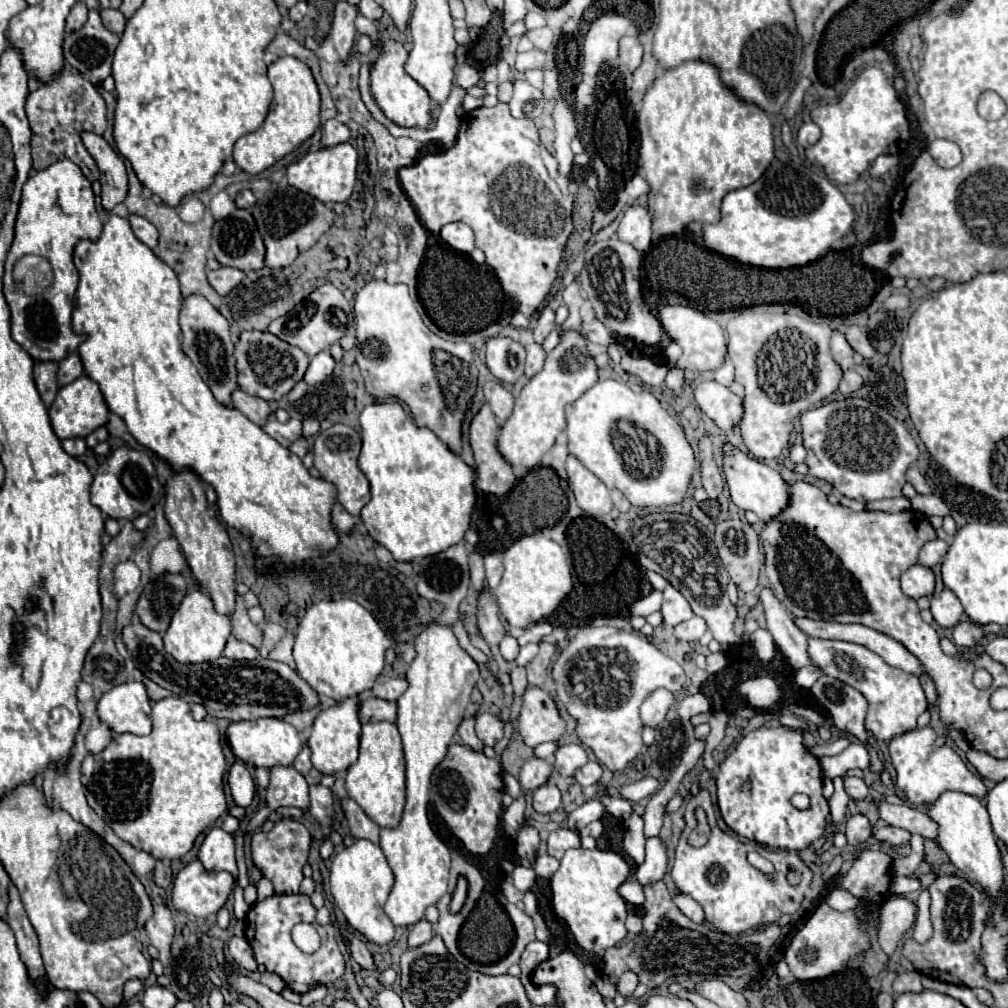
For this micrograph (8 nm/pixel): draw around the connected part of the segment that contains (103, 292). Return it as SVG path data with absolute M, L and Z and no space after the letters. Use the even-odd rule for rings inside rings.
M110 213L102 235L96 241L80 239L76 243L74 265L80 273L80 285L76 291L72 327L76 333L88 335L88 339L80 343L78 355L86 375L100 385L110 411L124 419L134 439L158 453L174 469L194 469L216 489L222 521L252 539L258 555L256 567L272 565L276 561L290 565L294 561L324 555L336 547L338 537L330 523L336 487L324 479L312 477L296 455L252 423L244 413L214 399L212 391L198 375L198 369L182 351L182 331L178 325L182 293L176 273L158 259L150 247L136 239L128 219Z

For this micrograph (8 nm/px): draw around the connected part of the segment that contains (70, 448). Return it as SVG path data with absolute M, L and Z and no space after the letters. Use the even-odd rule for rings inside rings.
M82 437L64 439L64 441L62 441L62 447L64 447L64 451L66 451L68 455L72 455L72 457L80 457L80 455L84 455L84 451L88 449L88 447L86 447L86 441L84 441Z

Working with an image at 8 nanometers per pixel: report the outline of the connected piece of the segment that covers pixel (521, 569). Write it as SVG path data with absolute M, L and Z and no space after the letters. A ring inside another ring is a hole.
M554 527L524 535L504 551L504 575L494 597L512 627L528 627L548 617L573 589L572 554L566 543L554 539Z

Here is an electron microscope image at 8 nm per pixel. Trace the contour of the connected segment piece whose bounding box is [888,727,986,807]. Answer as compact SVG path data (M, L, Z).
M932 727L912 729L894 737L888 745L888 751L890 751L892 767L896 769L896 785L916 807L934 803L944 791L962 791L974 797L986 795L986 787L982 779L966 767L962 757L948 745L942 747L936 745L936 731Z

